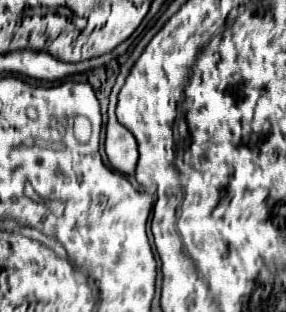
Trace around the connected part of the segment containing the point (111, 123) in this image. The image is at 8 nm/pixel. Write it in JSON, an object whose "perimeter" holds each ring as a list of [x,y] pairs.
{"perimeter":[[[120,80],[112,90],[110,96],[110,106],[108,106],[108,124],[106,124],[106,156],[108,162],[114,170],[132,176],[136,170],[136,162],[138,162],[138,146],[136,140],[132,136],[132,132],[128,128],[124,128],[114,114],[114,104],[116,104],[116,90],[120,88]]]}

